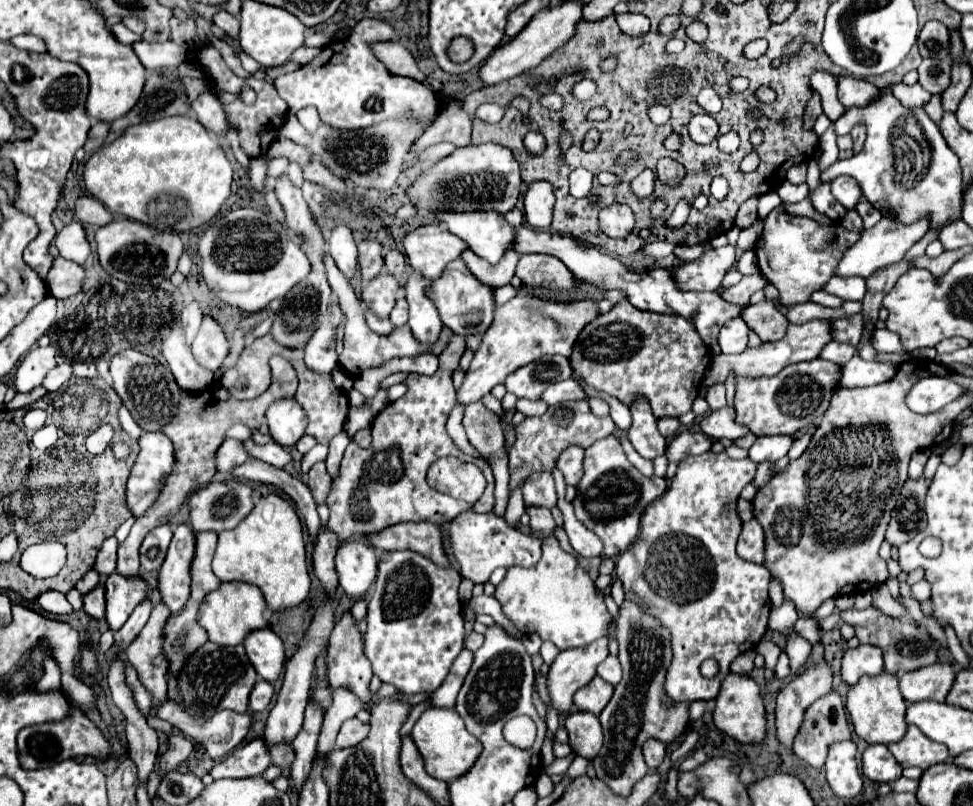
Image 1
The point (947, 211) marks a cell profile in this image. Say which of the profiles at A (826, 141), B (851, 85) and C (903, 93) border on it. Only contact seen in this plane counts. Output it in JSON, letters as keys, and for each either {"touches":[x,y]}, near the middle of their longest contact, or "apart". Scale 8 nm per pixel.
{"A":{"touches":[830,165]},"B":{"touches":[864,105]},"C":{"touches":[904,105]}}

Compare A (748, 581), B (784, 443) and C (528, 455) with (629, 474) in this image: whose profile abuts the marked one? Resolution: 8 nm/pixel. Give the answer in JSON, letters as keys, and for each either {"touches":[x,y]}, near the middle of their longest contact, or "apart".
{"A":{"touches":[640,519]},"B":"apart","C":{"touches":[599,440]}}

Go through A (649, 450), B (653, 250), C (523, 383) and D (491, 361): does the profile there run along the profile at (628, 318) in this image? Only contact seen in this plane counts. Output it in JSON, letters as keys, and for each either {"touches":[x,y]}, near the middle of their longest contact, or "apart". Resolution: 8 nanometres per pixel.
{"A":{"touches":[648,404]},"B":"apart","C":{"touches":[570,367]},"D":{"touches":[578,335]}}

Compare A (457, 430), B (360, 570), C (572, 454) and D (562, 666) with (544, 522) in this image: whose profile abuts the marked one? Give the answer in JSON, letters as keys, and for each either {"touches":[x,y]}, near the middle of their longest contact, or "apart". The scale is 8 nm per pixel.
{"A":"apart","B":"apart","C":"apart","D":"apart"}

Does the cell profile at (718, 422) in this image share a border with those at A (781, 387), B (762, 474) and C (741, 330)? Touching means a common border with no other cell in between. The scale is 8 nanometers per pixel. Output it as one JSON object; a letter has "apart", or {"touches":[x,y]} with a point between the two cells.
{"A":{"touches":[738,421]},"B":"apart","C":"apart"}

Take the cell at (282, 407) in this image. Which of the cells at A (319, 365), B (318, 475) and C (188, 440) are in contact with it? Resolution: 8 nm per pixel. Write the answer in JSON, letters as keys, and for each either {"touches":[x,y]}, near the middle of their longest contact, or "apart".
{"A":"apart","B":"apart","C":{"touches":[270,406]}}

